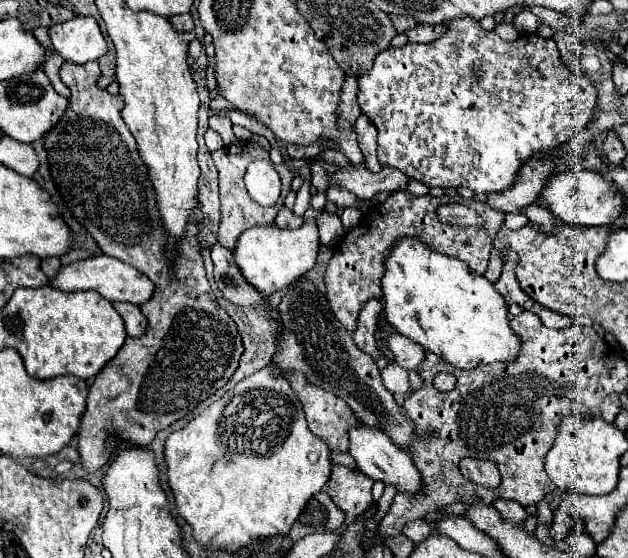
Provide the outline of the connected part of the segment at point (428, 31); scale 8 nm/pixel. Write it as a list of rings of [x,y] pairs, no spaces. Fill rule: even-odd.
[[[418,24],[416,28],[412,28],[412,30],[404,32],[404,34],[408,36],[408,42],[432,42],[432,40],[440,38],[444,30],[446,30],[444,24],[438,24],[438,26],[434,26],[434,24]]]

